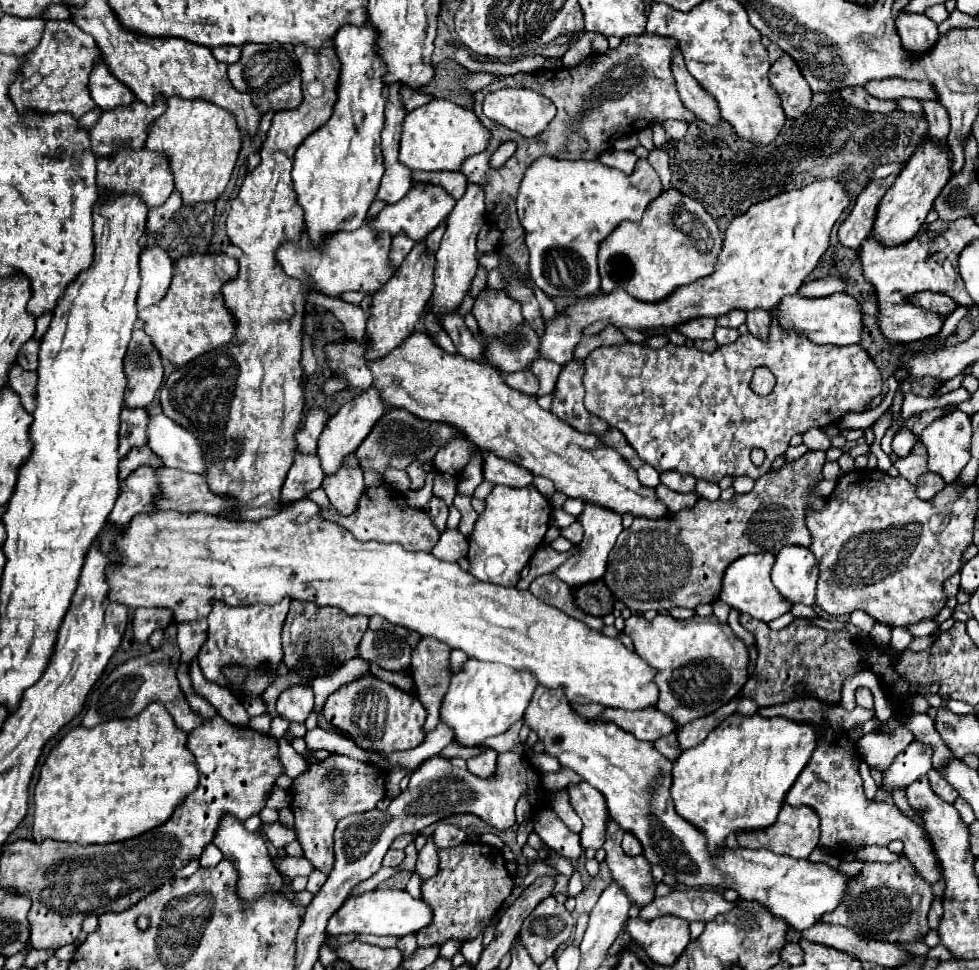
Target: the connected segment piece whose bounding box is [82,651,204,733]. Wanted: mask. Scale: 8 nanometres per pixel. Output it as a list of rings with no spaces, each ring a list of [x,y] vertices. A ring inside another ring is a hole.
[[[152,651],[148,655],[140,655],[140,657],[134,657],[122,665],[118,665],[96,689],[94,693],[90,695],[90,703],[88,703],[88,711],[82,719],[82,727],[96,727],[104,721],[110,721],[110,719],[132,719],[136,717],[144,707],[148,707],[150,703],[162,703],[166,705],[168,713],[172,715],[174,723],[190,733],[192,729],[196,729],[198,725],[202,725],[204,717],[202,715],[196,715],[188,701],[186,701],[186,695],[182,693],[180,685],[178,685],[178,679],[176,679],[176,671],[170,667],[170,659],[168,655],[160,653],[160,651]]]

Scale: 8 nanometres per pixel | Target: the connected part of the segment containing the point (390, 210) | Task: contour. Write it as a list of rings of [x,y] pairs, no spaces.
[[[416,183],[408,193],[406,197],[402,197],[398,203],[392,203],[392,205],[386,205],[376,217],[366,217],[366,225],[370,229],[374,229],[376,233],[388,233],[390,237],[398,235],[398,233],[406,233],[406,237],[414,239],[414,241],[420,241],[424,239],[430,231],[436,229],[436,225],[440,221],[444,221],[450,211],[454,209],[454,197],[450,197],[440,185],[430,185],[430,183]]]

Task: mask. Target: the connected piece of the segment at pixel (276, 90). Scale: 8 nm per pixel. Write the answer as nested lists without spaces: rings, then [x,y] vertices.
[[[248,43],[242,47],[240,61],[228,67],[228,77],[238,91],[250,93],[254,107],[258,107],[258,111],[262,113],[266,113],[268,109],[274,109],[274,111],[296,109],[302,103],[300,65],[298,65],[298,57],[292,45]]]

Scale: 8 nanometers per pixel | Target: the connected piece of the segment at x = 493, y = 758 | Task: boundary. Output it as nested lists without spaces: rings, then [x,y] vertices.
[[[486,751],[474,759],[468,759],[468,771],[474,773],[476,777],[482,777],[482,779],[488,779],[494,775],[494,769],[496,769],[496,761],[498,761],[498,751]]]

